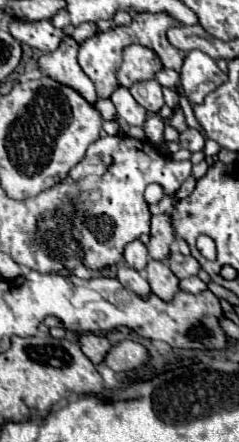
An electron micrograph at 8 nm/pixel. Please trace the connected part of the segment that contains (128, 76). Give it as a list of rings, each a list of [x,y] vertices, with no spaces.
[[[128,45],[122,51],[122,65],[118,69],[118,83],[122,87],[130,87],[136,81],[154,79],[156,71],[162,69],[158,55],[144,45]]]

